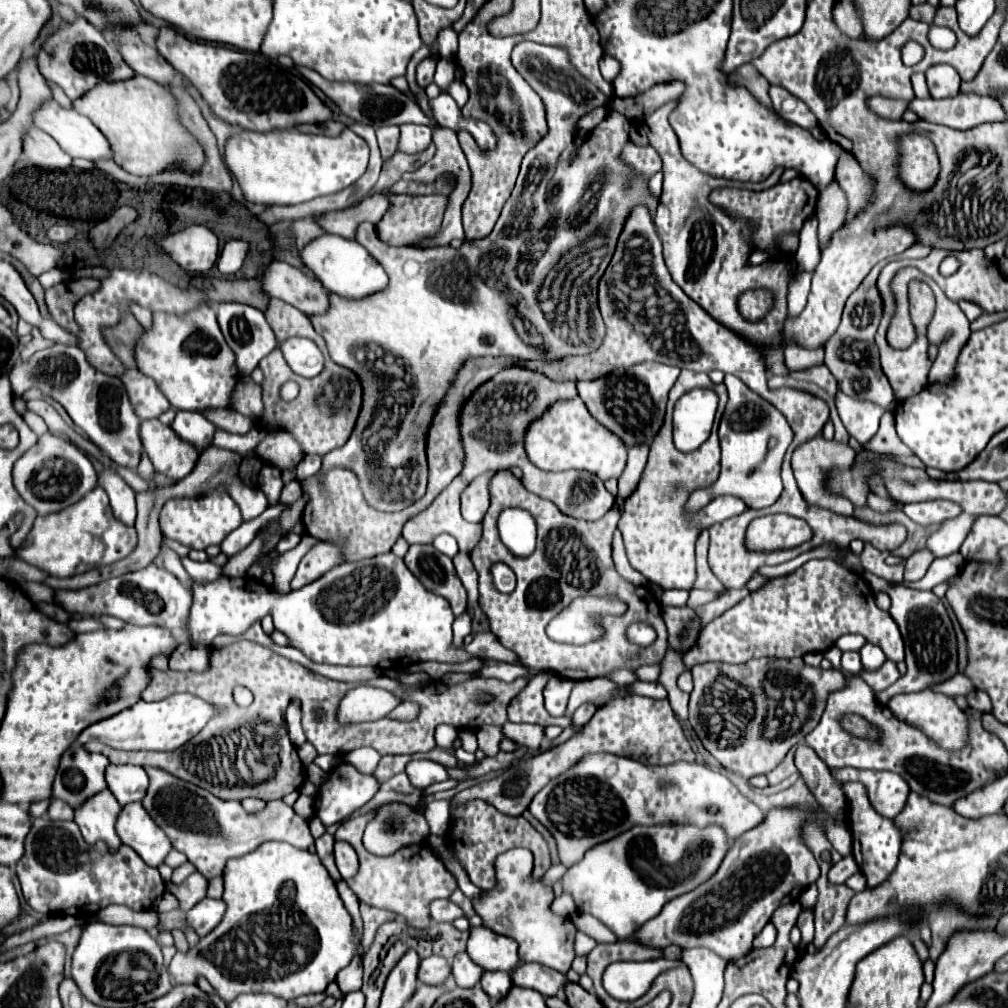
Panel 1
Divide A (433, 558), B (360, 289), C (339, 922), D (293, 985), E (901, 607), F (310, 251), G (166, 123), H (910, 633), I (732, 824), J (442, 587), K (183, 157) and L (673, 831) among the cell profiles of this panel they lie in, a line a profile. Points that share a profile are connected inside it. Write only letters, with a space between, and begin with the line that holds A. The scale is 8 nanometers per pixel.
A J
B F
C D
E H
G K
I
L

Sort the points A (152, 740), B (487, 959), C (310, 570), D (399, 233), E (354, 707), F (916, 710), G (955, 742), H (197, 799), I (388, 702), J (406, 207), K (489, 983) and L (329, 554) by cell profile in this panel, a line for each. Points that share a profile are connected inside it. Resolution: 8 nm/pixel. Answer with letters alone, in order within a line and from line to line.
A
B
C L
D J
E I
F G
H
K

